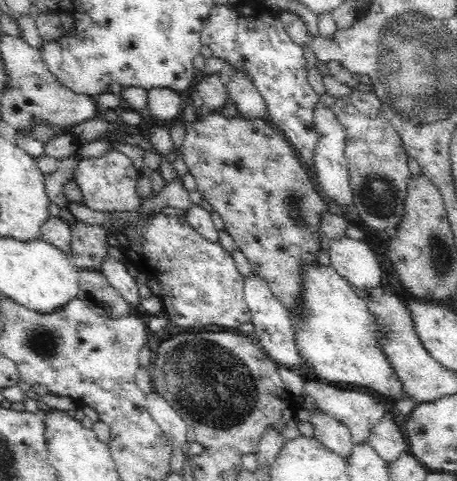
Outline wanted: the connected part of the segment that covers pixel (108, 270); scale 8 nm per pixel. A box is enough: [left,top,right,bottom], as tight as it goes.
[99,251,141,306]

